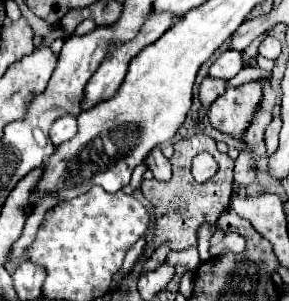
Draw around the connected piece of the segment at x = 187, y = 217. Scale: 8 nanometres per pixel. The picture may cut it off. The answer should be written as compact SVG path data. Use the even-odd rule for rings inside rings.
M197 133L193 137L185 137L185 139L177 141L173 147L175 147L175 155L171 157L171 165L173 165L171 181L159 181L157 179L143 181L141 191L151 201L153 209L155 209L155 219L157 219L155 239L151 243L151 249L161 245L163 241L171 241L171 249L173 251L185 251L185 249L197 247L199 229L203 225L217 227L217 219L229 207L235 163L227 153L221 153L215 147L215 141L205 133ZM201 151L211 153L215 157L217 165L219 165L217 173L211 179L207 179L205 183L197 183L193 179L193 175L191 175L191 159Z

